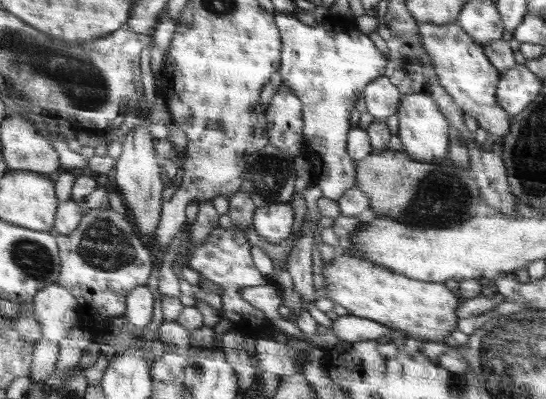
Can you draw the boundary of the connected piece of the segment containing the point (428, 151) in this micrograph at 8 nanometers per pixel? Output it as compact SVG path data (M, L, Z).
M404 94L400 96L400 105L396 113L399 118L399 134L401 151L418 162L433 162L433 159L443 159L447 155L449 142L449 125L445 121L447 116L441 109L437 109L434 98L423 94Z

